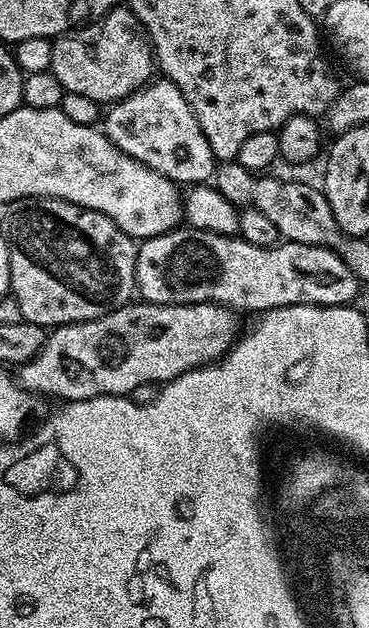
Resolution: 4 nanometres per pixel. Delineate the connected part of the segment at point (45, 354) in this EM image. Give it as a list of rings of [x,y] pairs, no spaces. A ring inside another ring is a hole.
[[[130,301],[98,319],[82,323],[64,323],[48,332],[43,346],[34,359],[20,364],[19,382],[38,397],[50,395],[61,401],[94,399],[100,395],[128,396],[129,391],[144,383],[164,385],[185,371],[194,371],[221,358],[239,338],[238,312],[219,303],[195,305],[159,305],[144,301]]]

